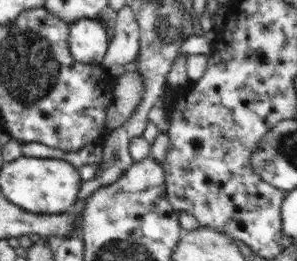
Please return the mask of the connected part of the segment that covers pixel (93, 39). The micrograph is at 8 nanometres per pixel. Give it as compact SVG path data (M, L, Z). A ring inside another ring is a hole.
M91 19L71 23L68 37L71 55L81 63L101 63L110 41L102 24Z

